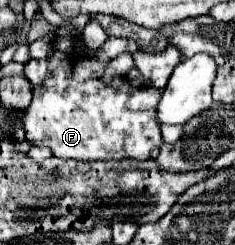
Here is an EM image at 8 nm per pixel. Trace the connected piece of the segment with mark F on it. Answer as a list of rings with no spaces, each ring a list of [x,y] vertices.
[[[108,38],[96,52],[76,40],[68,56],[60,56],[60,60],[48,56],[54,72],[42,86],[34,86],[32,104],[24,116],[26,138],[32,144],[52,148],[58,158],[76,160],[148,160],[150,152],[164,144],[156,122],[156,104],[160,96],[156,88],[134,88],[124,78],[118,78],[110,86],[102,84],[100,76],[108,64],[108,46],[116,46],[116,38]]]

